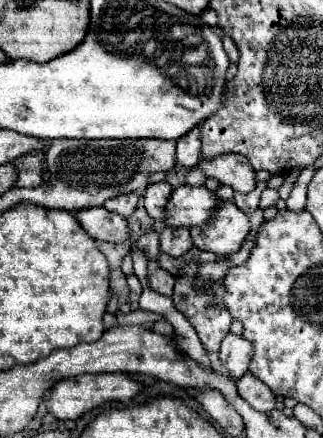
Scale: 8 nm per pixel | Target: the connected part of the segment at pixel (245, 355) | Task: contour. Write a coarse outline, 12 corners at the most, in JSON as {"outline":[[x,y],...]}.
{"outline":[[228,334],[218,354],[238,380],[248,370],[252,344]]}

